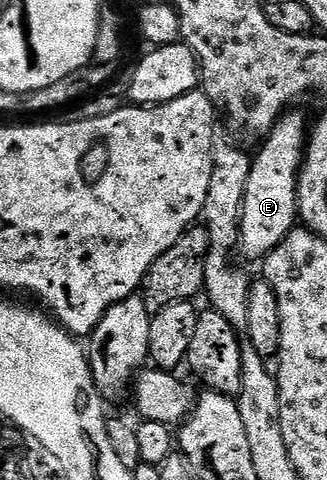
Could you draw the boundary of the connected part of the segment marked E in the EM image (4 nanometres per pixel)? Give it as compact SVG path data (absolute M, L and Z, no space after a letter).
M284 111L251 161L249 186L245 186L243 213L239 219L239 248L255 262L268 256L297 224L297 182L305 159L309 120L307 124L306 118L295 111Z

